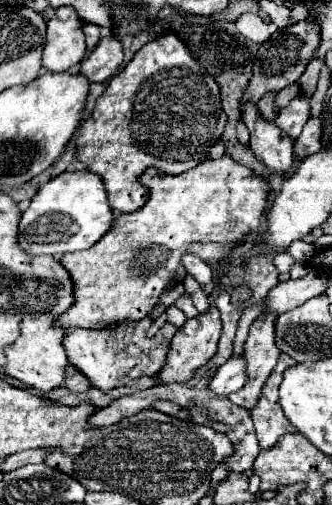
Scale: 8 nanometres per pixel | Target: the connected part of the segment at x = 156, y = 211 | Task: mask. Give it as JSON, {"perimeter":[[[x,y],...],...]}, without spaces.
{"perimeter":[[[230,157],[204,161],[202,165],[180,175],[166,175],[158,173],[156,169],[148,169],[138,181],[142,187],[148,189],[148,201],[144,203],[144,207],[130,215],[116,217],[110,231],[102,237],[102,241],[98,241],[98,245],[62,255],[60,263],[70,273],[70,281],[74,285],[74,305],[56,319],[54,327],[114,329],[122,323],[134,325],[136,321],[144,319],[160,301],[164,289],[172,281],[184,279],[186,273],[180,265],[182,253],[190,251],[202,257],[202,261],[206,263],[226,257],[234,249],[234,245],[244,239],[246,233],[258,229],[268,197],[266,181]]]}

